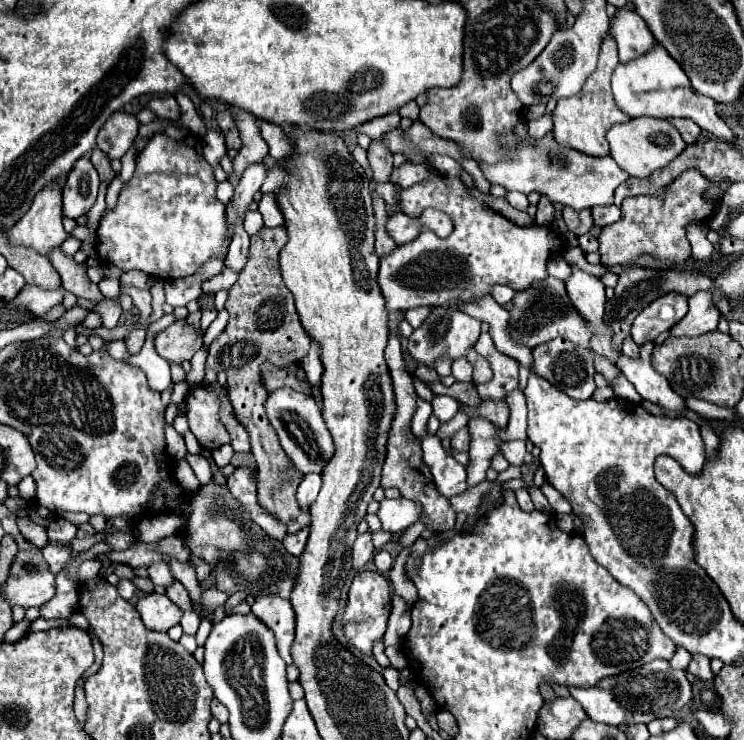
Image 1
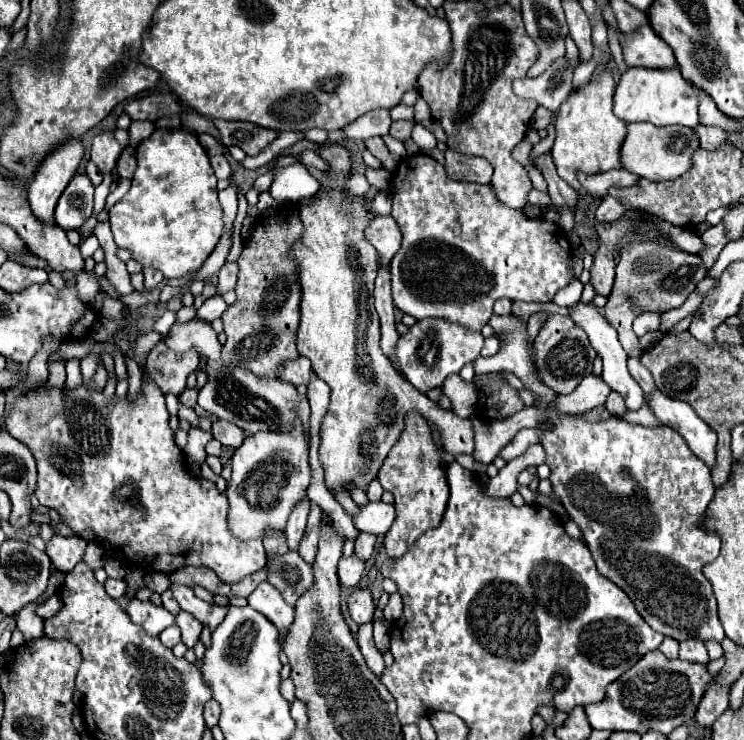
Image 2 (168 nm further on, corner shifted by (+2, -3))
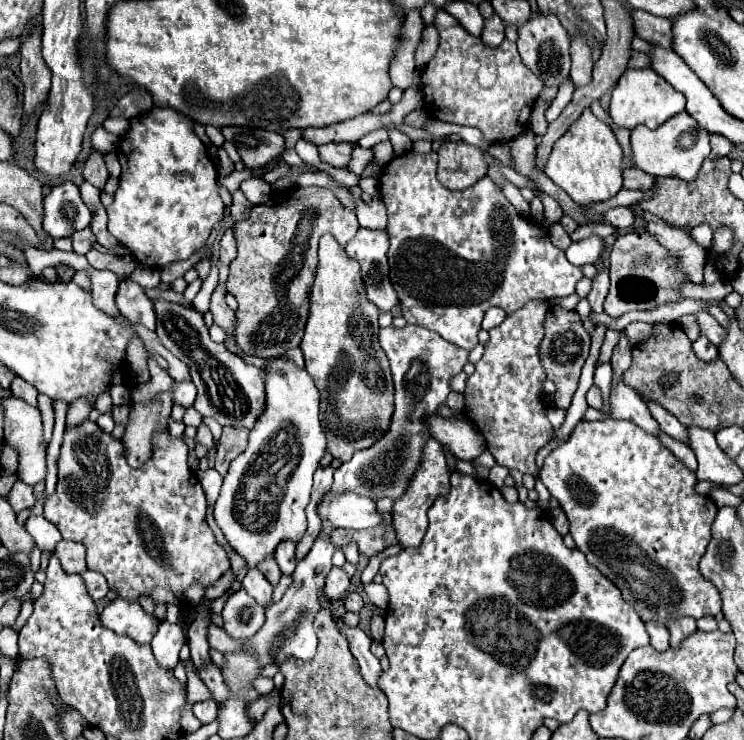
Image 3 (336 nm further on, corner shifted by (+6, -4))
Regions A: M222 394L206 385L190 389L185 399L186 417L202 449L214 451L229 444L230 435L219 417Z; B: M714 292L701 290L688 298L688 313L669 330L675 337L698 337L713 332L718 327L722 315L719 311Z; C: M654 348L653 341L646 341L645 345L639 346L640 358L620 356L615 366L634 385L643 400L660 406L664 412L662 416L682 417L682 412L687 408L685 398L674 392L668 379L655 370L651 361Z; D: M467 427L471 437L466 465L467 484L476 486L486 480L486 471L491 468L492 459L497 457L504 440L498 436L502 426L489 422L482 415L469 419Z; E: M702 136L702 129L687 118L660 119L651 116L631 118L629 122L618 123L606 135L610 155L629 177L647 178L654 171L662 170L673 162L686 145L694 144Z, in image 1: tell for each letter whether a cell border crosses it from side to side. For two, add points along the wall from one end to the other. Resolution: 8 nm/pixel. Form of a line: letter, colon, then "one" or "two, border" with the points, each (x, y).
A: one
B: one
C: one
D: one
E: two, border (669, 119), (677, 132), (686, 144)

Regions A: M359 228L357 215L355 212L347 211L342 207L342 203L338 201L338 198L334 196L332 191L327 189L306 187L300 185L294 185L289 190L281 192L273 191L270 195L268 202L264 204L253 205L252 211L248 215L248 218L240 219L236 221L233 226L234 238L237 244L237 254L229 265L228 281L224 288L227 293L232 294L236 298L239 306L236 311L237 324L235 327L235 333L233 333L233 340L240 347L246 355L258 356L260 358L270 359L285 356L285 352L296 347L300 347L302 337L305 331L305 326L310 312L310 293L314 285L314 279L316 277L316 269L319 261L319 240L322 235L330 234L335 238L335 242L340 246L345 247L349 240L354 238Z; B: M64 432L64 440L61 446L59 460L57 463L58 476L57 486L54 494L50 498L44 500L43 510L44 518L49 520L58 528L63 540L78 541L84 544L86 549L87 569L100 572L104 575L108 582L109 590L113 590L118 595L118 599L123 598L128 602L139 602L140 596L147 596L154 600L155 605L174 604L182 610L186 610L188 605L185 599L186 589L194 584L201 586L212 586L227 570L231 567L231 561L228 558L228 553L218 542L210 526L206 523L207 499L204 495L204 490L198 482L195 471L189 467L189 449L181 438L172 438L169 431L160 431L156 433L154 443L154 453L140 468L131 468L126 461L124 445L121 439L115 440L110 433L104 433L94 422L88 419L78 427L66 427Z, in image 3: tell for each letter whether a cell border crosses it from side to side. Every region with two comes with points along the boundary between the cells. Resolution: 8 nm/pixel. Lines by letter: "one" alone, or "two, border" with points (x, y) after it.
A: one
B: one

